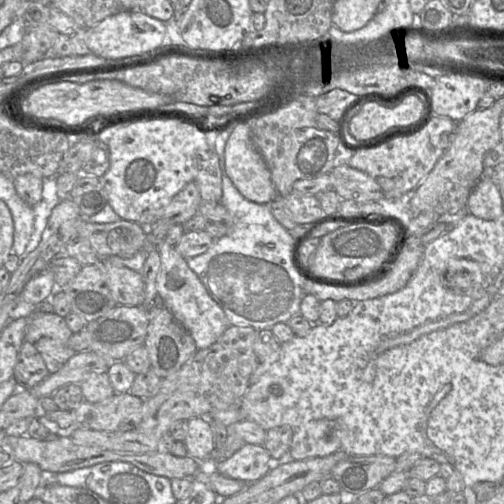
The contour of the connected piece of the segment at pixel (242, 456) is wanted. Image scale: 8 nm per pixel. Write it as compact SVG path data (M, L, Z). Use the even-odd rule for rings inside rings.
M245 443L231 457L213 464L210 468L249 484L264 477L271 469L273 461L263 445Z

